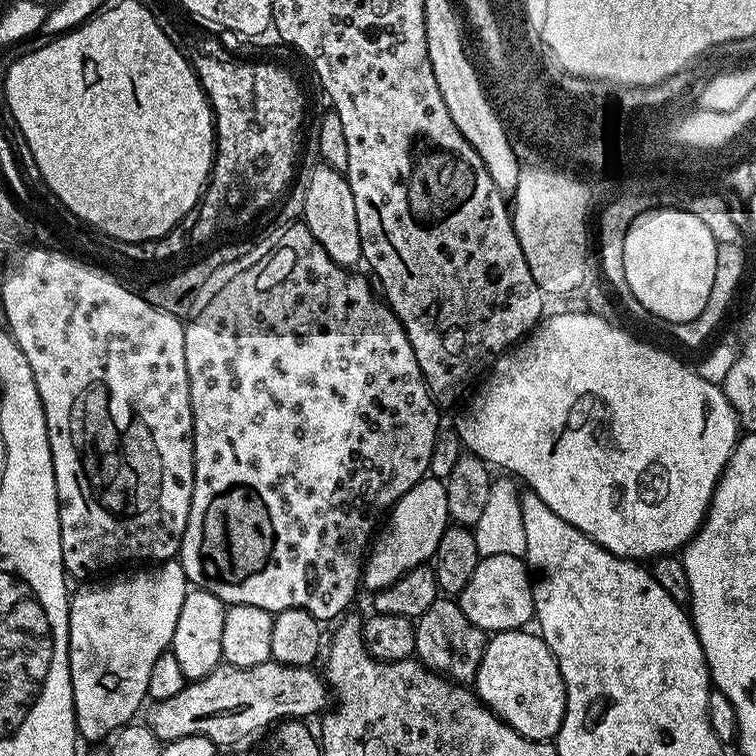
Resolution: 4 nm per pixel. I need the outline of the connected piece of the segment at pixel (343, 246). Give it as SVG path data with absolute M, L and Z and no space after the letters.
M325 162L317 163L314 174L310 174L310 187L306 190L302 222L318 238L322 250L330 254L335 264L351 269L352 264L360 264L360 235L358 234L358 214L354 210L354 194L350 194L350 182L343 171L331 168Z

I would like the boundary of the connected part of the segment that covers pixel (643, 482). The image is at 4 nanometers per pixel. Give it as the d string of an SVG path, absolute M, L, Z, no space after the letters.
M565 310L557 316L550 316L541 319L527 338L519 341L504 355L496 357L496 363L479 385L481 388L473 394L472 401L465 406L464 413L454 423L460 443L471 455L493 469L504 468L500 470L511 474L517 481L525 480L528 483L525 485L534 494L538 494L538 498L542 498L542 502L546 502L546 506L550 506L550 510L554 510L558 518L570 522L570 526L574 526L582 534L589 536L595 544L600 544L621 560L648 562L657 556L679 553L704 524L704 515L708 513L716 484L742 432L742 425L736 419L736 411L730 406L723 387L714 382L706 382L706 378L702 378L695 367L687 368L678 357L671 356L652 344L635 340L630 333L623 332L618 325L611 324L600 316L595 316L591 310Z

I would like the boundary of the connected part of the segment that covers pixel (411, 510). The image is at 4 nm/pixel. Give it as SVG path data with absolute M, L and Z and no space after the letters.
M425 478L410 486L410 490L406 490L406 494L402 494L391 512L387 513L384 533L382 528L367 553L362 573L363 587L375 594L378 589L390 586L410 570L427 565L435 557L438 542L449 526L445 481Z

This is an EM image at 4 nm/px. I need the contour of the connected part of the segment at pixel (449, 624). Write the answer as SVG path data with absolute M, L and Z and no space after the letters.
M437 598L416 620L416 655L415 659L433 672L438 672L450 680L465 686L471 685L478 674L482 662L486 633L466 614L462 614L459 603L452 598Z

